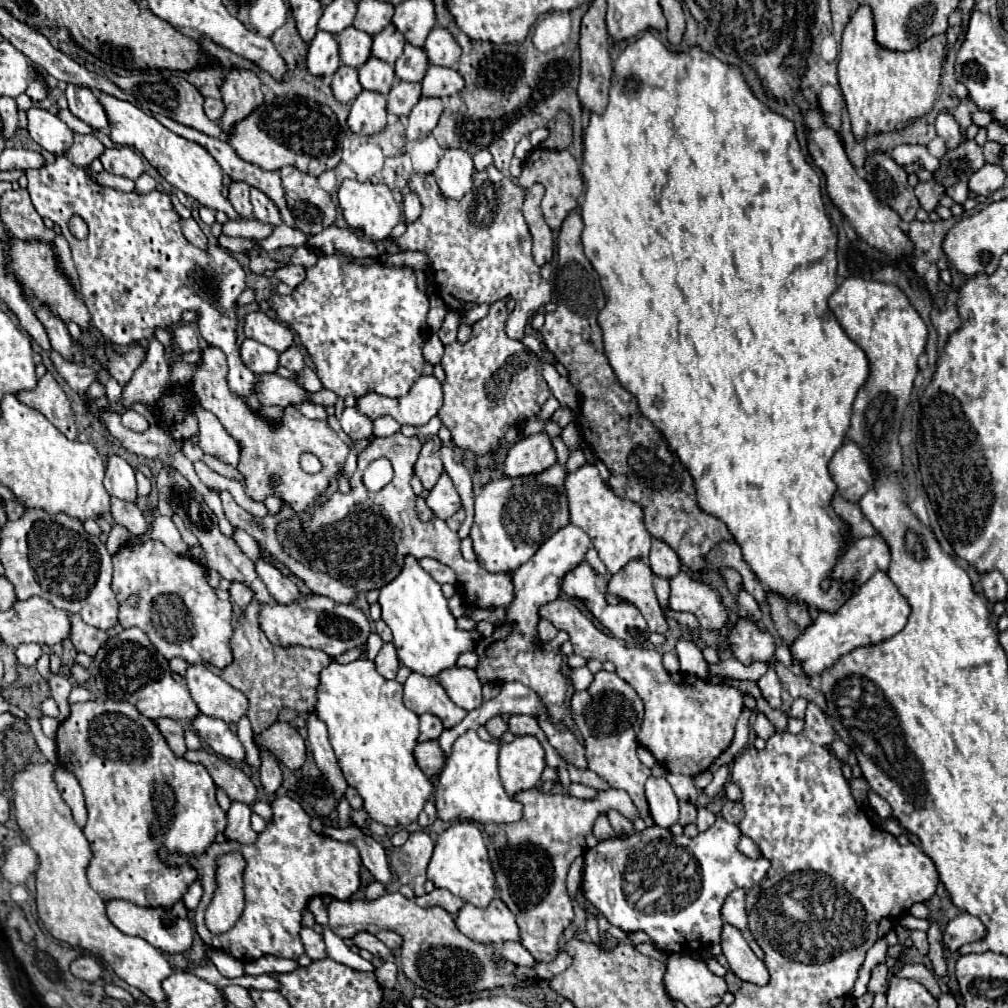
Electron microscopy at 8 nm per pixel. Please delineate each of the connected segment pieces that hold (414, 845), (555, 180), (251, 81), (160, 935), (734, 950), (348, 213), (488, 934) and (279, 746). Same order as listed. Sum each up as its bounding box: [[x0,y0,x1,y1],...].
[[389,832,433,896],[519,148,583,230],[219,68,263,132],[107,900,193,954],[721,924,767,986],[337,180,401,240],[455,896,519,946],[257,722,305,770]]

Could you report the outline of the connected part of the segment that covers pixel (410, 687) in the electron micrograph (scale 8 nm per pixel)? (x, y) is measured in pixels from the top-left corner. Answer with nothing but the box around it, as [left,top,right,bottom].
[403,672,467,728]

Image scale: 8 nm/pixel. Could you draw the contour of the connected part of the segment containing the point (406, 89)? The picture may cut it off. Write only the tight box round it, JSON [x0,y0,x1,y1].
[387,80,421,116]

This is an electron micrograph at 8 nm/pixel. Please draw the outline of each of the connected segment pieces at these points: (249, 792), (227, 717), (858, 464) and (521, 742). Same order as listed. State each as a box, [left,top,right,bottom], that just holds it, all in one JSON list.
[[183,748,257,804],[185,664,247,724],[829,442,875,502],[499,736,545,796]]

